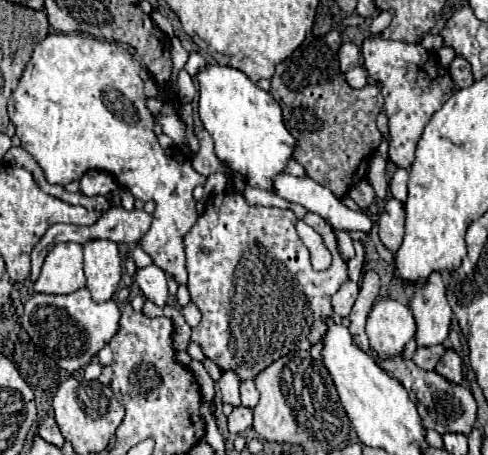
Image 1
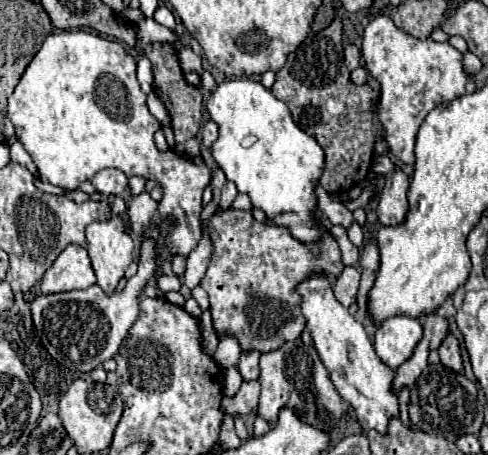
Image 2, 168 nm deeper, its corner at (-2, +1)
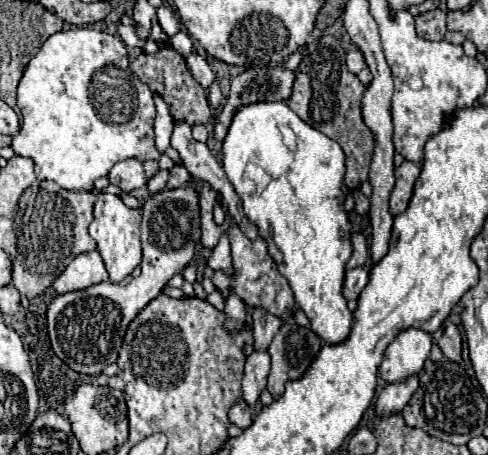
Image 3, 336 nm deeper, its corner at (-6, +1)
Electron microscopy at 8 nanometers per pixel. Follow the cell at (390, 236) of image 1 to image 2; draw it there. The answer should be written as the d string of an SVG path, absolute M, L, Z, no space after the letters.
M398 168L388 178L378 198L378 220L384 226L396 226L406 220L408 214L408 200L406 190L410 186L408 176Z

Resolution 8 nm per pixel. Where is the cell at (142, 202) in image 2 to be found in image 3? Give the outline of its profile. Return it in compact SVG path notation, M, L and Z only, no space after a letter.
M158 172L154 178L148 180L148 192L150 194L162 192L166 188L166 180L168 180L168 172Z

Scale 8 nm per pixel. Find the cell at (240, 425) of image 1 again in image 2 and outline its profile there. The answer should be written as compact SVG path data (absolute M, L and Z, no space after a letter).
M244 380L236 396L223 396L222 408L226 414L252 414L258 408L258 396L260 396L260 382L258 380Z

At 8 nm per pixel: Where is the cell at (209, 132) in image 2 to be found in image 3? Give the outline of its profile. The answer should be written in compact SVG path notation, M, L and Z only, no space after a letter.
M256 66L232 80L228 104L222 108L214 122L214 138L224 140L228 124L236 108L246 106L250 102L272 102L272 100L286 100L292 92L294 72L284 70L280 66Z

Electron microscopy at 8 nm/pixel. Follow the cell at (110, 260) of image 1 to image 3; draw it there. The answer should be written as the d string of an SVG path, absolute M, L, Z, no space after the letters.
M98 194L98 202L94 204L94 220L90 224L90 236L98 244L98 252L104 260L104 266L110 274L110 282L122 282L142 260L140 246L140 212L124 206L118 196Z

